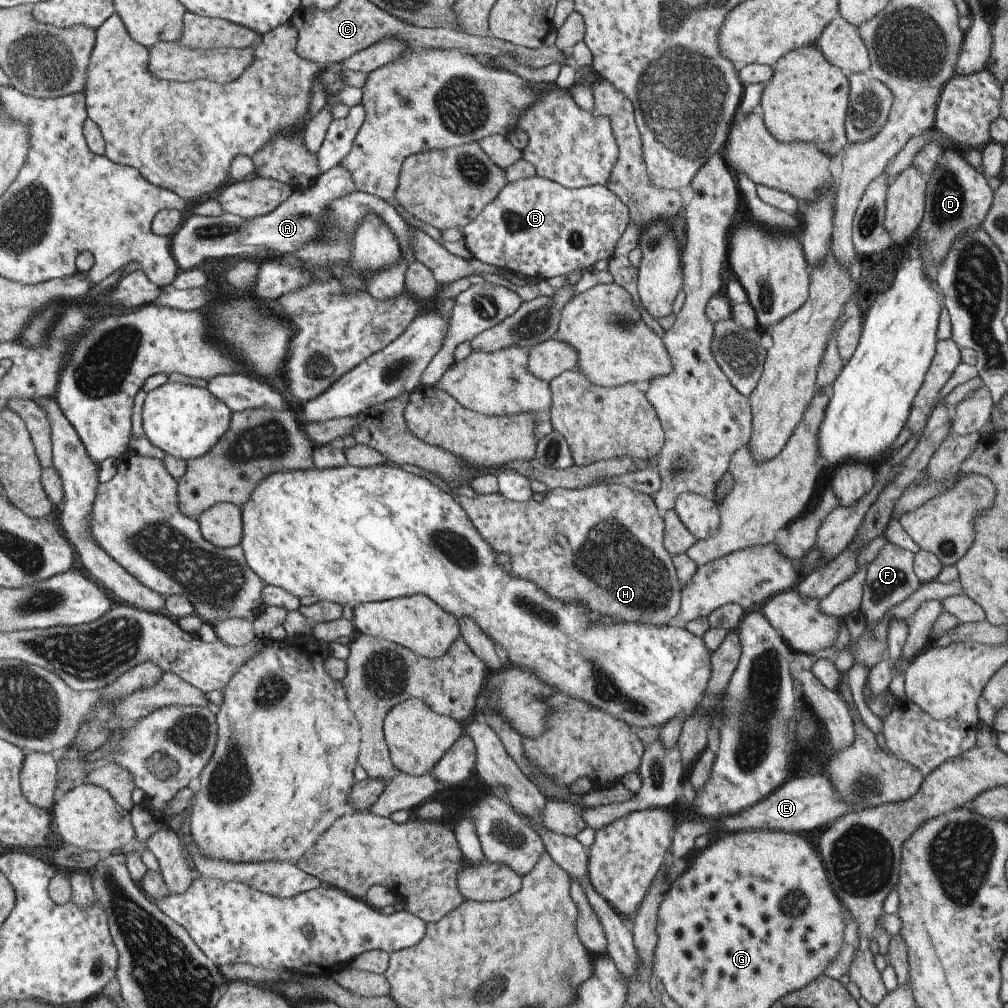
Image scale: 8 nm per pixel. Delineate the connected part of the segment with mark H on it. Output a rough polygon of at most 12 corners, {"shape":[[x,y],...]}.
{"shape":[[593,483],[455,499],[511,576],[593,619],[667,625],[651,496]]}

